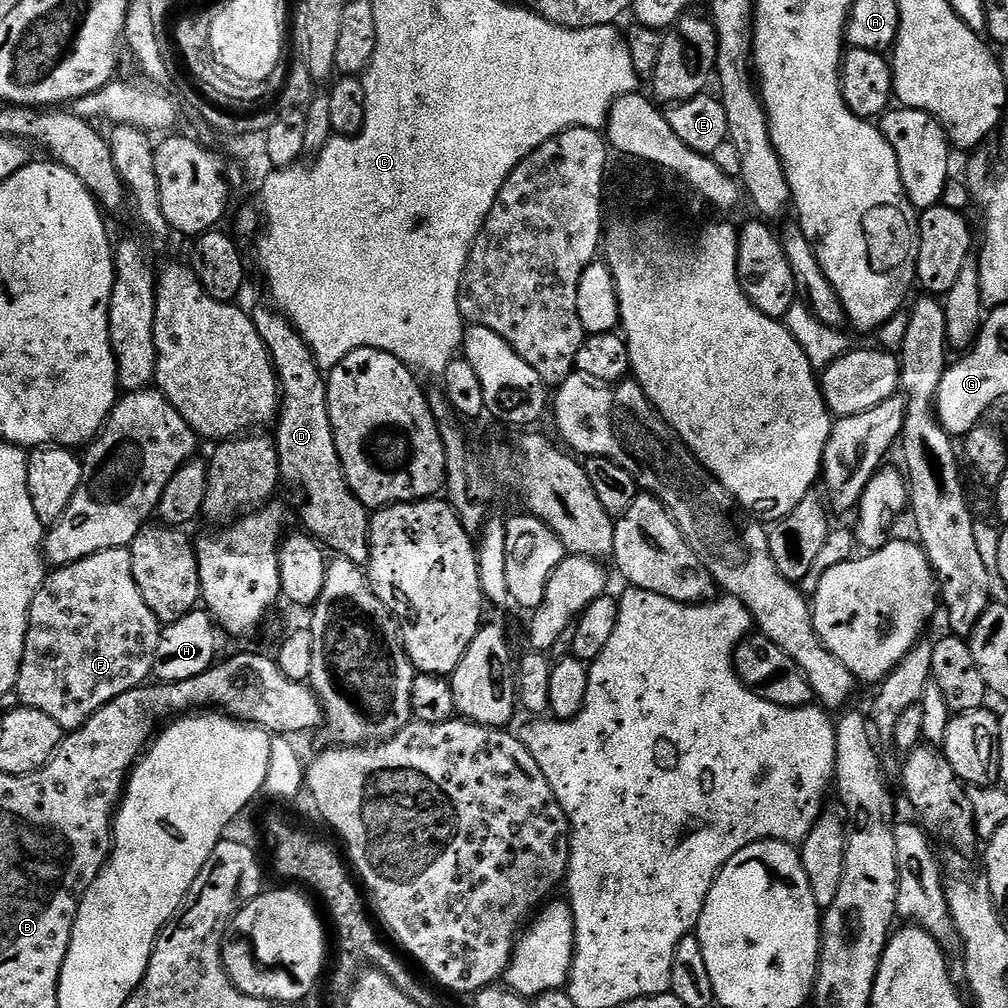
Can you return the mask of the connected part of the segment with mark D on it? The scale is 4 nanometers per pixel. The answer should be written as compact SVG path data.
M275 307L260 308L251 313L254 326L262 338L272 359L272 369L276 372L276 380L280 384L280 414L275 421L274 439L278 458L280 459L280 479L285 485L296 487L296 500L300 503L300 520L303 531L320 541L329 553L341 559L354 562L365 567L369 560L368 539L370 538L369 509L350 490L346 482L346 474L342 470L342 462L338 458L338 446L334 442L334 430L330 422L328 409L328 382L320 364L314 358L310 346L302 338L302 334L289 321L283 312Z

